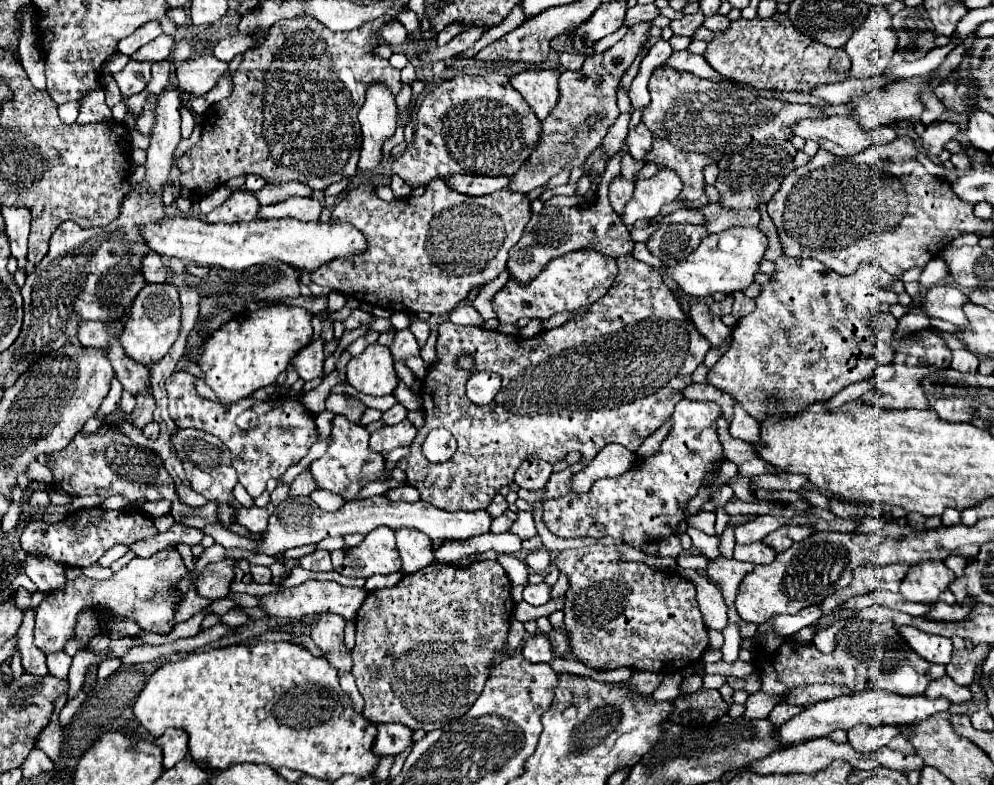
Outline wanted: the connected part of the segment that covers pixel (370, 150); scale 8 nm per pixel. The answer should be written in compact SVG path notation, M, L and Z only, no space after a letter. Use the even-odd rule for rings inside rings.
M372 83L366 91L366 101L358 113L362 125L362 151L358 169L372 171L382 157L382 145L390 139L398 127L396 97L384 83Z

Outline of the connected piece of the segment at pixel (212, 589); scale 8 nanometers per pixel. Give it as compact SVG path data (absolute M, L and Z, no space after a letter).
M226 557L218 563L208 563L196 583L198 595L202 595L206 599L226 597L230 583L234 579L234 567L236 567L236 559L232 559L232 557Z

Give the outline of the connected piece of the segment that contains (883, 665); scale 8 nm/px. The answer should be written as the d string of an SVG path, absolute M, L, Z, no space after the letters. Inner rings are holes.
M856 619L838 631L836 647L830 655L824 655L812 643L798 643L794 641L794 637L782 637L776 635L774 629L768 629L754 649L754 665L760 671L762 687L758 693L748 697L744 713L746 719L766 719L766 715L778 703L782 703L792 689L800 685L802 687L812 683L844 685L850 687L852 693L880 687L884 691L894 691L898 695L922 695L930 681L940 679L946 673L942 665L926 663L920 655L914 655L914 651L910 651L910 647L902 643L898 629L890 621L880 623ZM768 649L774 649L770 653L770 663Z

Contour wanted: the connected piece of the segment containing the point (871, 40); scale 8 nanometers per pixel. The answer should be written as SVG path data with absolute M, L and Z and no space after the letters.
M872 7L864 25L854 31L842 49L852 61L852 77L868 79L882 75L898 49L898 37L892 31L892 15L884 7Z

